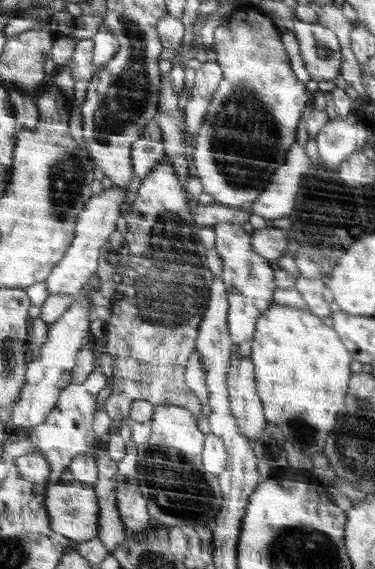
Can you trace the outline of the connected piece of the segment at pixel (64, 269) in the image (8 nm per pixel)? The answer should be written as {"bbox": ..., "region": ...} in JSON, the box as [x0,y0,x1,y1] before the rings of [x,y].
{"bbox":[44,186,127,296],"region":[[[112,186],[109,191],[103,190],[88,200],[76,224],[76,238],[72,242],[71,248],[67,250],[63,260],[57,262],[51,274],[44,280],[50,295],[73,294],[76,296],[96,274],[101,247],[116,231],[117,219],[121,214],[127,212],[125,200],[125,190],[120,186]]]}

